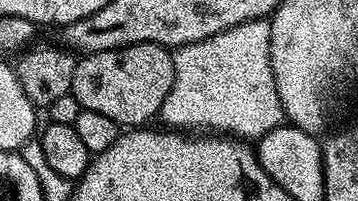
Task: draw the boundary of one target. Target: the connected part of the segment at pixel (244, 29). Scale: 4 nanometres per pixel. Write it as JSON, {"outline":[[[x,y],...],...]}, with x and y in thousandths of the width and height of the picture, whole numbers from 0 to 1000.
{"outline":[[[749,90],[665,119],[561,209],[494,229],[478,254],[486,418],[441,572],[461,632],[494,657],[601,657],[662,697],[723,697],[743,657],[796,622],[799,592],[754,308],[754,104]]]}

